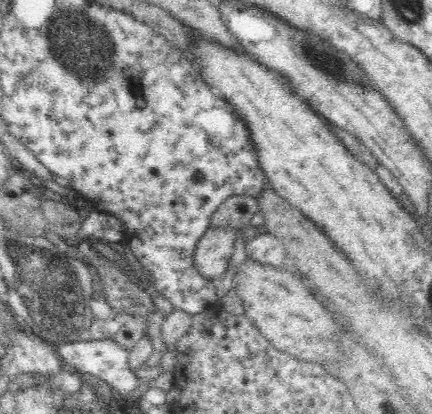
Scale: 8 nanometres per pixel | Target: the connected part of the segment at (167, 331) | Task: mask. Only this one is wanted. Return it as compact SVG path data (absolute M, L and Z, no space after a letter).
M174 307L172 313L167 316L160 326L162 344L155 346L153 352L148 357L146 365L153 367L160 364L162 354L174 349L174 346L176 346L182 336L190 330L190 324L192 324L192 316Z

